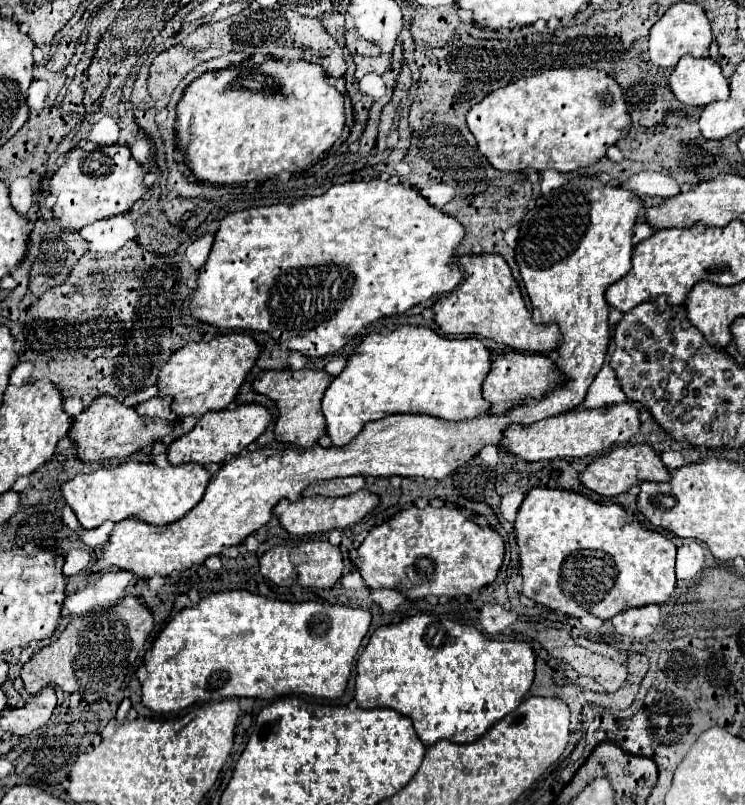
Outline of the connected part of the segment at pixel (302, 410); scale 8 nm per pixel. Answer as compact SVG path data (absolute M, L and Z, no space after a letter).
M267 370L257 380L253 380L251 388L259 394L265 394L267 398L271 398L277 404L279 416L277 416L275 430L273 430L277 440L287 442L287 444L295 444L301 448L311 448L325 434L325 418L321 412L321 398L323 398L329 384L331 384L331 376L325 370L297 370L297 372L293 372L293 370Z

